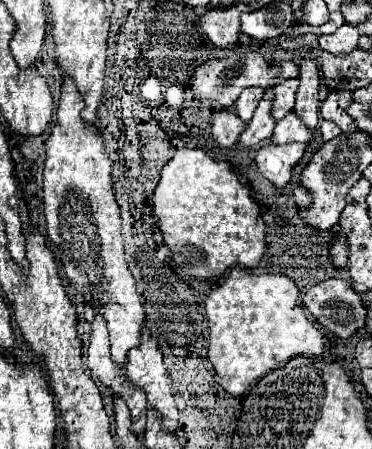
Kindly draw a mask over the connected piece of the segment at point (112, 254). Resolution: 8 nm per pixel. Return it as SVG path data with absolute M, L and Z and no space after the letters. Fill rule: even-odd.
M64 78L62 92L60 92L60 104L56 112L56 122L52 126L52 132L46 140L46 164L44 164L44 214L46 214L46 228L48 238L56 244L60 250L64 272L70 284L82 294L84 302L92 308L104 308L104 318L108 322L110 332L110 344L112 344L112 360L118 366L126 364L126 352L140 342L140 328L144 324L144 308L136 290L136 280L128 268L126 262L126 250L124 250L124 238L122 238L122 216L118 210L116 194L112 188L112 160L108 158L108 152L104 148L102 132L86 124L80 116L84 110L84 100L80 92L76 90L74 80Z

